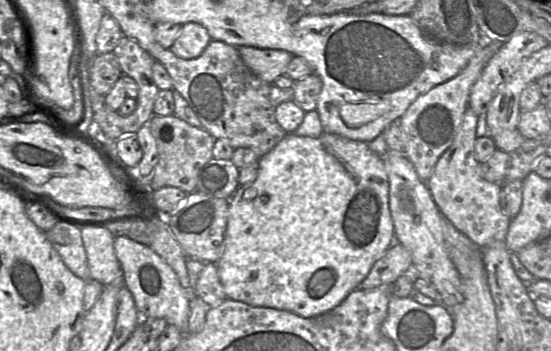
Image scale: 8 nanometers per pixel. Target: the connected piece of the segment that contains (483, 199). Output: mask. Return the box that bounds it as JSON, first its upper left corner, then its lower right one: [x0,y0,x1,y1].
[426,107,512,248]

